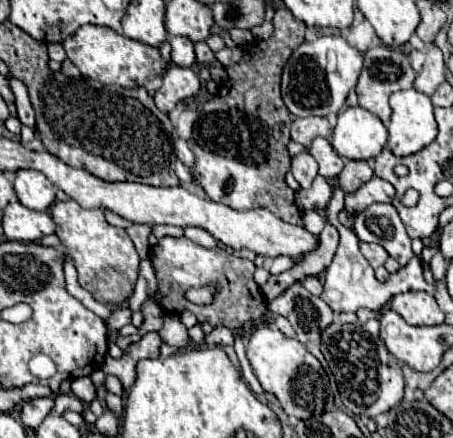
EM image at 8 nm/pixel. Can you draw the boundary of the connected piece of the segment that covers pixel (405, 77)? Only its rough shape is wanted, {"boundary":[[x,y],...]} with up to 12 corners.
{"boundary":[[385,45],[365,53],[359,105],[389,125],[389,95],[411,89],[409,59]]}

